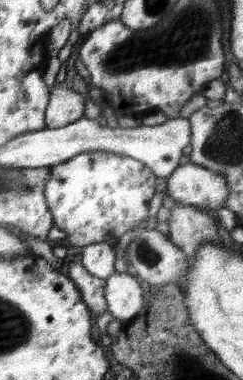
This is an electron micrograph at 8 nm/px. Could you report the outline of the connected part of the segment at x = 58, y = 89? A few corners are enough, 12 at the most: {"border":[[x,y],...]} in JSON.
{"border":[[64,82],[50,92],[45,128],[84,117],[85,95]]}

